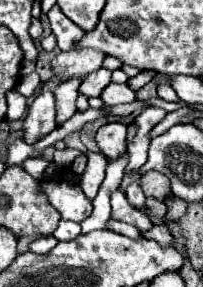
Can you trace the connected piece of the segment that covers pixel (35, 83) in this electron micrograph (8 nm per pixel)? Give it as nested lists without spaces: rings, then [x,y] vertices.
[[[32,72],[32,74],[28,74],[28,76],[22,76],[22,78],[20,78],[20,82],[18,82],[16,90],[18,90],[20,94],[24,94],[24,96],[30,96],[38,86],[40,86],[40,76],[38,76],[36,72]]]

